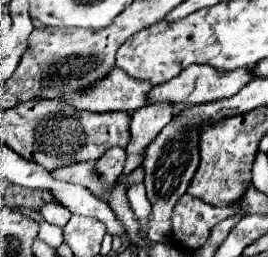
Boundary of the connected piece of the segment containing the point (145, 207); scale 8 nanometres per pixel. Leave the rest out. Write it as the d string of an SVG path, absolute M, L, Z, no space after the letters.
M137 182L137 184L131 184L129 190L127 190L127 196L129 196L129 202L131 202L131 208L133 212L137 214L139 218L139 224L141 224L141 232L145 236L145 228L147 228L147 216L151 212L151 204L145 196L145 186L143 182Z

